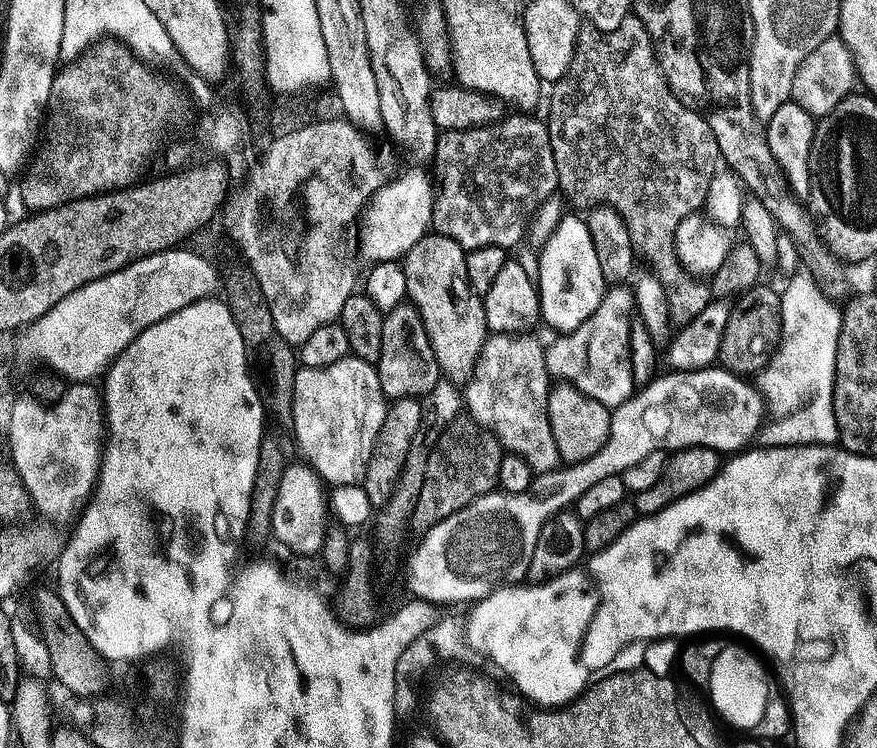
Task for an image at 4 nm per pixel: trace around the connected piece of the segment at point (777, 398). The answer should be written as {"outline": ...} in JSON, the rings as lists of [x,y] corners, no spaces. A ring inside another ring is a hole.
{"outline":[[[800,300],[800,308],[788,312],[788,336],[778,336],[776,353],[760,376],[758,392],[764,398],[770,419],[763,425],[758,437],[761,445],[769,449],[804,449],[813,446],[832,446],[840,439],[836,411],[834,410],[834,386],[836,385],[836,363],[842,316],[832,316],[837,305],[824,308],[820,300]]]}

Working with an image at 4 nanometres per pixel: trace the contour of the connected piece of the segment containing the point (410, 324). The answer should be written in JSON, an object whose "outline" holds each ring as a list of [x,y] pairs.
{"outline":[[[406,302],[400,308],[387,313],[382,330],[382,354],[380,363],[375,365],[378,378],[382,382],[382,394],[390,402],[427,398],[442,380],[442,369],[439,364],[428,360],[420,353],[420,348],[412,344],[412,331],[421,327],[422,320],[417,309]]]}

